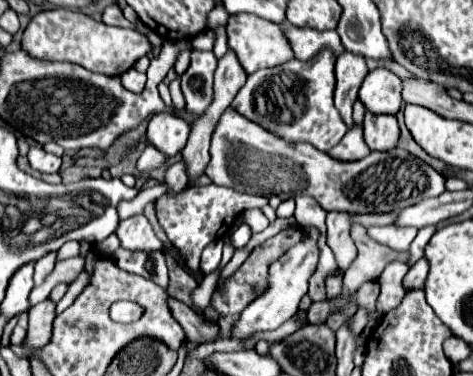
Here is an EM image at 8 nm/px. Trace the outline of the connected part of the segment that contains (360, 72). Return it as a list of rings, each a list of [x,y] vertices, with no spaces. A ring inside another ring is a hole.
[[[345,51],[343,55],[337,57],[335,63],[335,77],[337,77],[337,85],[335,85],[335,107],[339,109],[341,117],[347,121],[347,125],[351,127],[353,119],[353,103],[359,97],[359,87],[363,83],[363,79],[367,77],[369,69],[365,65],[365,59],[359,55],[353,55],[349,51]]]

